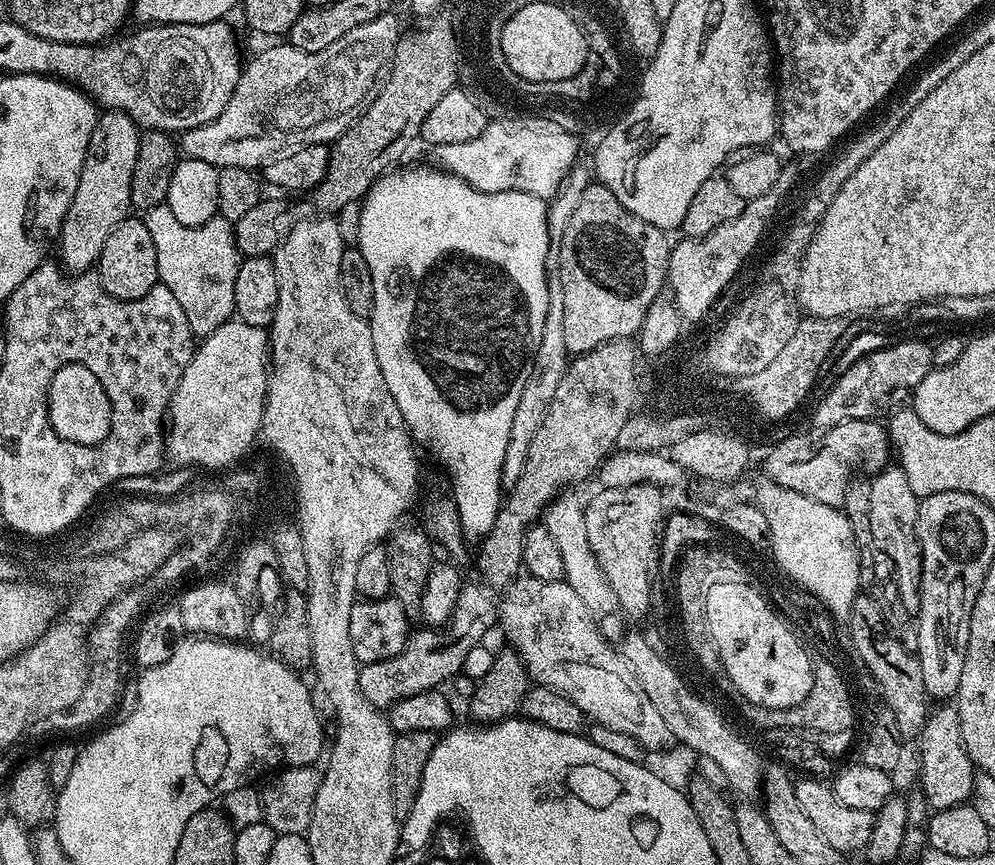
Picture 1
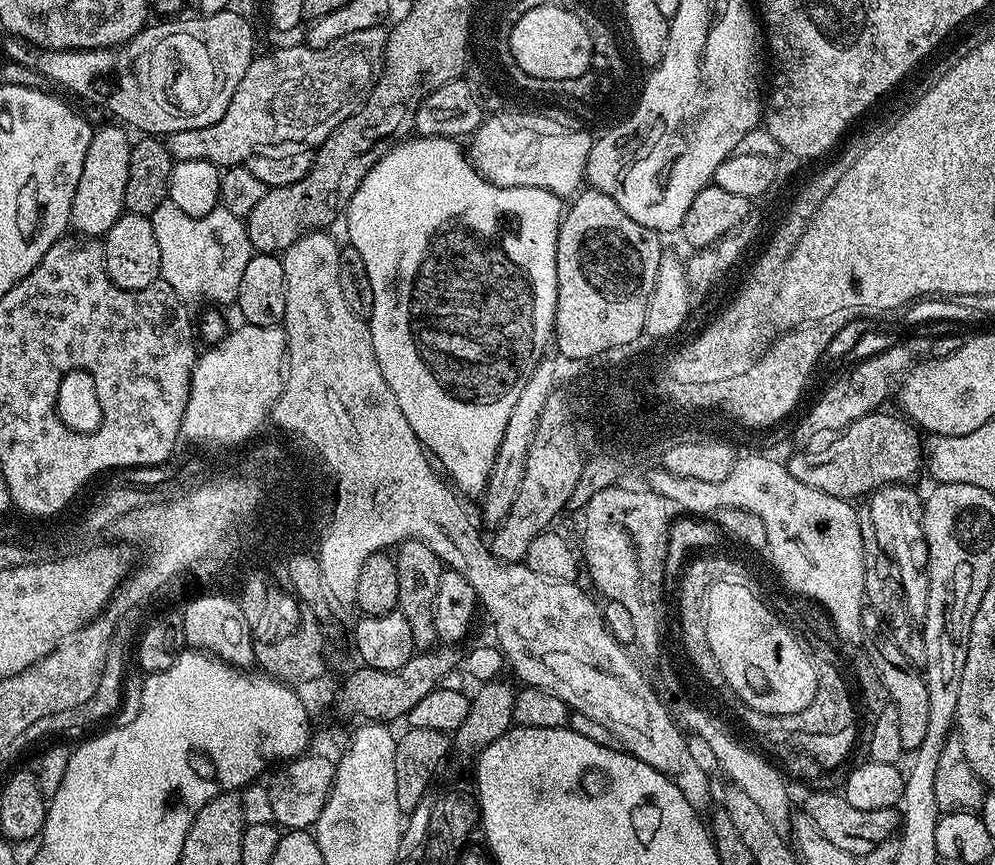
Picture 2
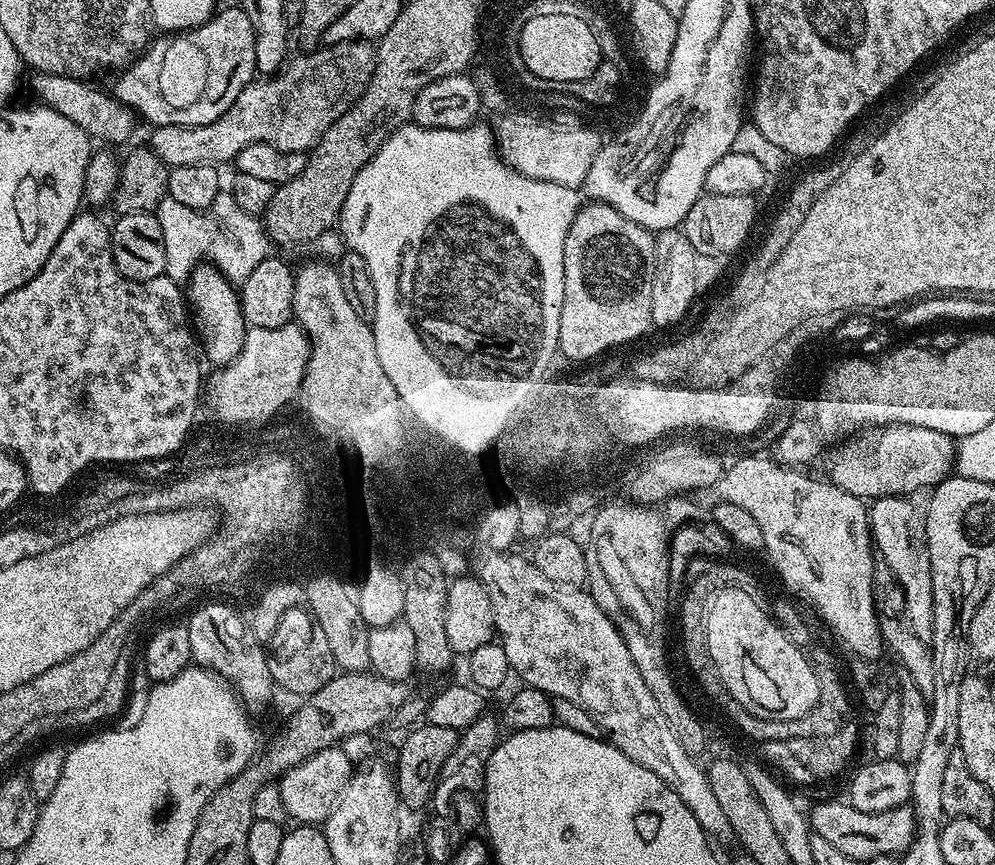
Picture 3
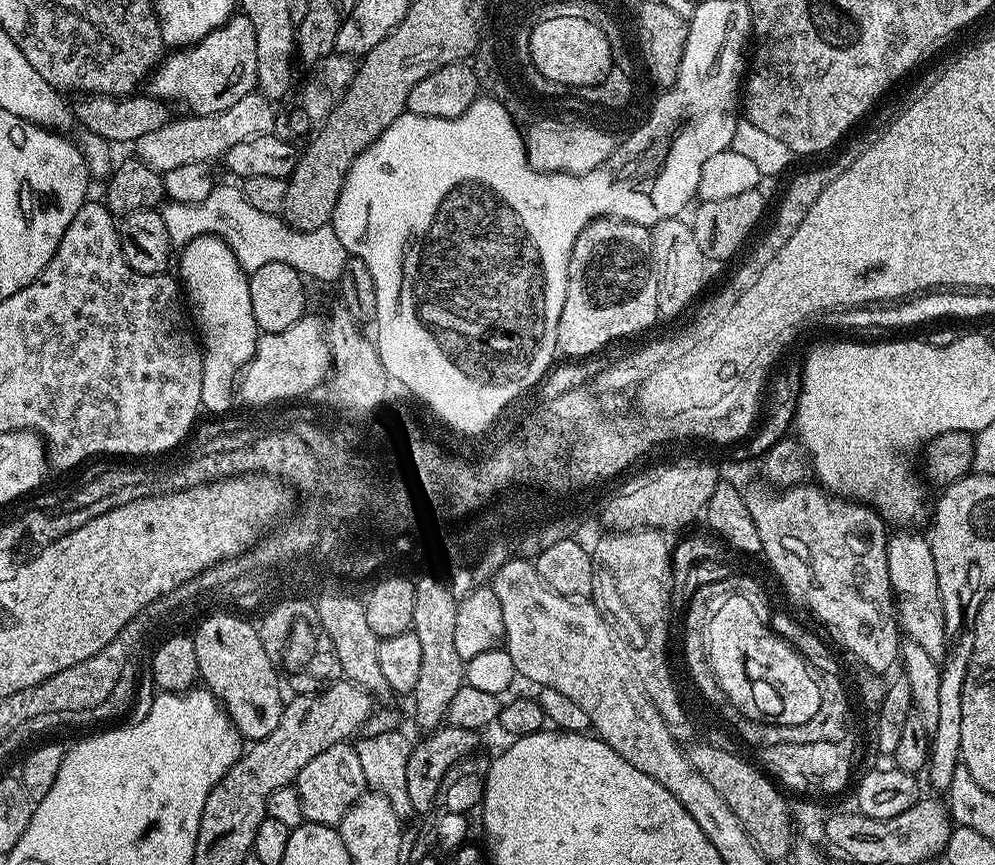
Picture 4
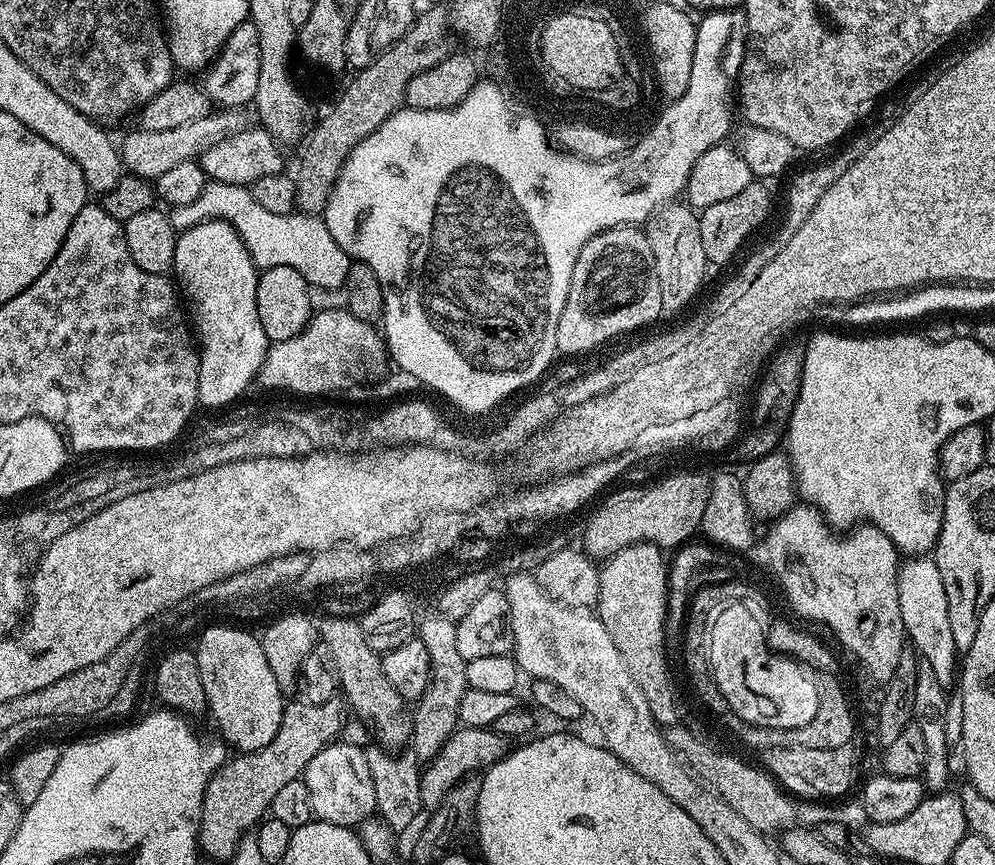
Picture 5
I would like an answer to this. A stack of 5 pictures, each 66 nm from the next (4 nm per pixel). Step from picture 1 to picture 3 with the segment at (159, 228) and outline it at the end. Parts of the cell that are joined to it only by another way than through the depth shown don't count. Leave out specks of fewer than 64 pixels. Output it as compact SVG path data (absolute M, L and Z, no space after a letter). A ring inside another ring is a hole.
M231 194L216 196L212 205L202 212L190 210L190 206L182 206L182 202L167 195L155 213L158 226L162 226L162 242L166 242L164 271L174 281L187 281L196 265L207 261L231 284L239 286L246 278L250 278L258 262L273 255L274 245L268 239L263 223L257 217L246 214L246 210L234 202Z

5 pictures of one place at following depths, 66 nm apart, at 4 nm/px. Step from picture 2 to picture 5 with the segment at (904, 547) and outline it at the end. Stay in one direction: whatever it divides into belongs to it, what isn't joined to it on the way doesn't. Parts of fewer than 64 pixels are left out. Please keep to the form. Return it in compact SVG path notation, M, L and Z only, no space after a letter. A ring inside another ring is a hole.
M927 555L905 559L898 574L898 596L904 630L911 647L919 653L923 663L931 666L938 682L951 685L951 680L953 683L958 676L958 653L954 646L954 630L950 630L946 590L942 586L942 574L935 559Z

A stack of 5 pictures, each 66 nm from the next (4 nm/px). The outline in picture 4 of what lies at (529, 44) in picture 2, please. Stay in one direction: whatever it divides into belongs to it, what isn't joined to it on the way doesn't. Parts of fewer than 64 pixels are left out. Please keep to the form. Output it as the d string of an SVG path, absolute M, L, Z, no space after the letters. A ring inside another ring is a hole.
M548 20L534 38L537 65L546 78L565 89L594 86L604 77L604 68L608 68L608 44L604 40L600 32L585 26L584 20Z

